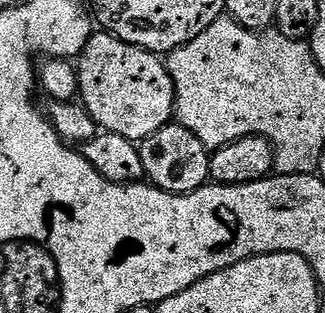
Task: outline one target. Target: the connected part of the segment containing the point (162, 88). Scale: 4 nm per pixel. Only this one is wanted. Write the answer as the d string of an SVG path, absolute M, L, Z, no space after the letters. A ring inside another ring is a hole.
M96 33L86 45L86 49L78 56L78 70L80 72L79 98L94 117L97 128L118 133L133 141L142 141L173 122L176 114L174 81L168 72L167 62L157 52L147 51L138 45L130 45L119 39L117 35Z

